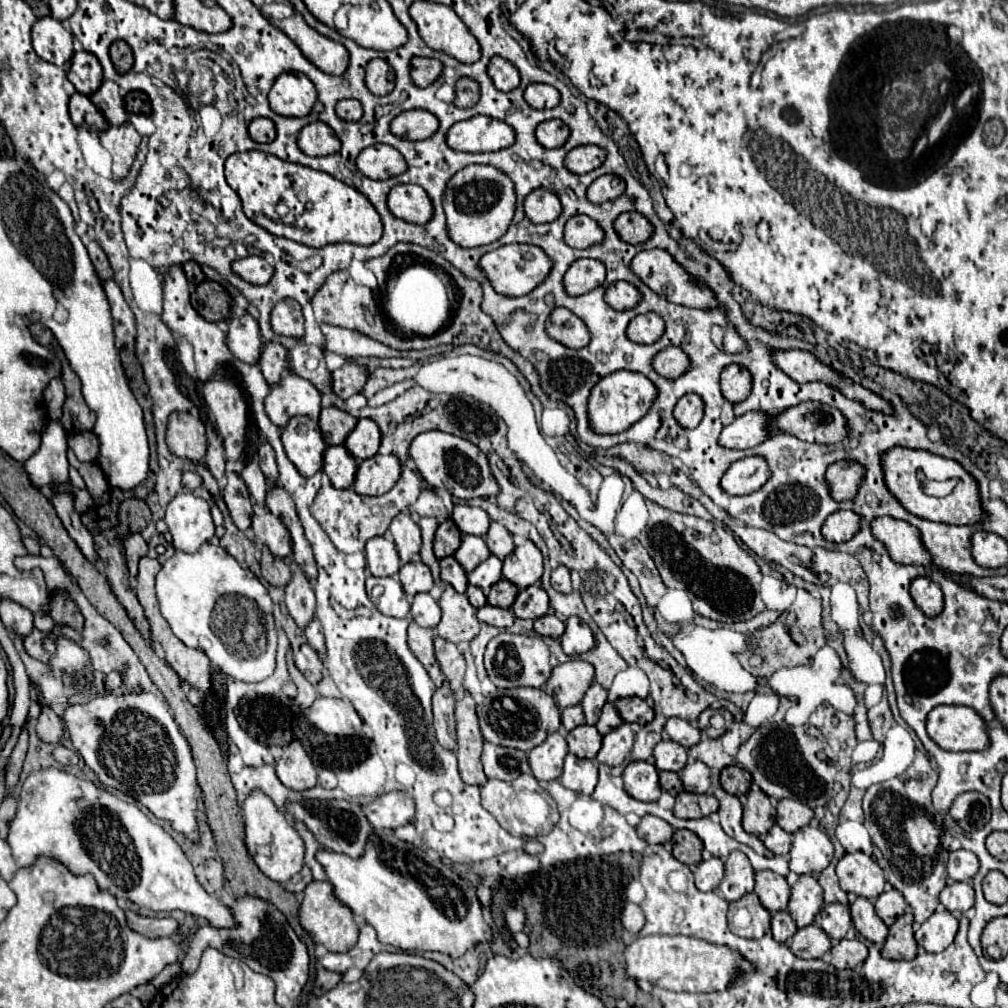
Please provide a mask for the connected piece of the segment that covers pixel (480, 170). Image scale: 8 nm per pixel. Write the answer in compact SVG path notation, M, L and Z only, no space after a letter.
M470 164L458 170L444 190L444 212L450 238L464 248L484 246L502 238L514 218L514 210L514 182L508 178L508 174L490 164Z

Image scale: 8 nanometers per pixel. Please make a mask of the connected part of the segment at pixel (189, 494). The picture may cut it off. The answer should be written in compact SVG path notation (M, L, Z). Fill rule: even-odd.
M184 490L166 506L166 524L172 534L176 550L194 552L214 536L214 520L210 504L204 498L194 496L192 490Z

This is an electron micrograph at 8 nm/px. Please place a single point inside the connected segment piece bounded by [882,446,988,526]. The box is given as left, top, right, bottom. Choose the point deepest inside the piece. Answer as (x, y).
(901, 465)

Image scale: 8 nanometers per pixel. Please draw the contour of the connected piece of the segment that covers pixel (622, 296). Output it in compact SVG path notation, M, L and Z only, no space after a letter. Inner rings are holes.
M616 282L610 284L606 290L606 302L614 308L614 310L632 310L634 306L638 306L642 300L642 292L630 284L630 282Z

